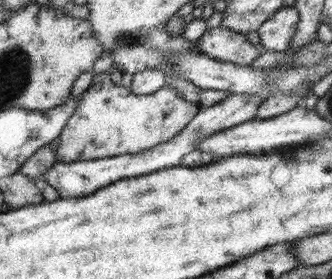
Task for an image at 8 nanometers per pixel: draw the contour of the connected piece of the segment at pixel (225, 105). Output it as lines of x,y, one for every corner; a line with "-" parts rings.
230,93
224,100
215,103
212,106
201,107
192,117
192,120
182,129
180,134
173,139
163,142
154,148
145,150
138,154
124,154
122,156
111,156
94,160
81,160
74,162
56,161
41,178
36,179
38,184
50,184
52,188
58,191
62,198
77,199
88,196
89,193
97,192
100,188
110,186
119,180
137,177
151,172
180,166
184,155
198,149
197,144
201,138
210,136
215,132
234,128
248,122
257,116
257,110
260,108
264,97
258,95
239,95

